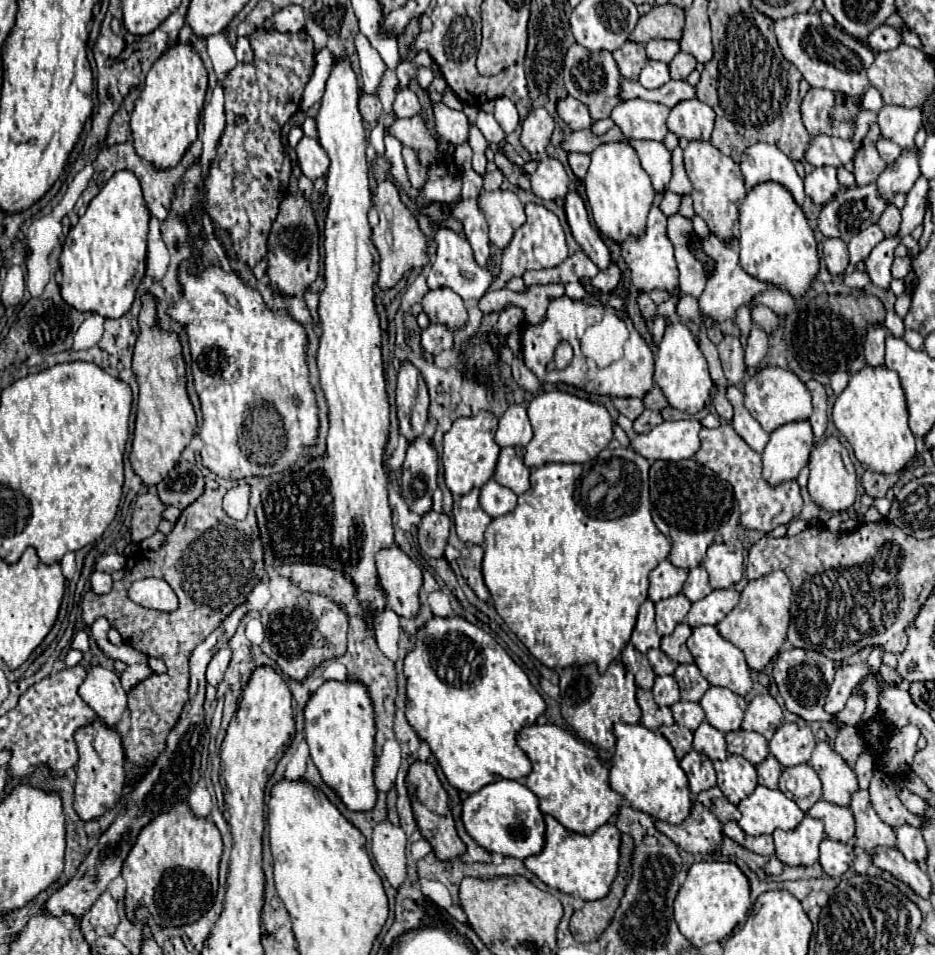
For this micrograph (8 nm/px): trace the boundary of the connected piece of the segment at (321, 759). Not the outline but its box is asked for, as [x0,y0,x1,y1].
[303,679,377,811]

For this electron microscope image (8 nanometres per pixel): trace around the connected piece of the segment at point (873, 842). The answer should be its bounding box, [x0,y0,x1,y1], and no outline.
[849,791,897,855]

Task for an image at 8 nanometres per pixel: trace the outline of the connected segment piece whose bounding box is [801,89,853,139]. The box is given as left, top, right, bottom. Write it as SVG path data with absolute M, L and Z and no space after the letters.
M809 89L801 103L803 123L811 137L825 133L841 139L851 139L853 127L849 123L829 123L829 113L833 109L833 93L827 89Z

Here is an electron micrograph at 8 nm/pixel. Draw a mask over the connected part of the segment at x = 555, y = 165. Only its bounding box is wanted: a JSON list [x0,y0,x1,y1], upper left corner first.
[529,157,569,199]

